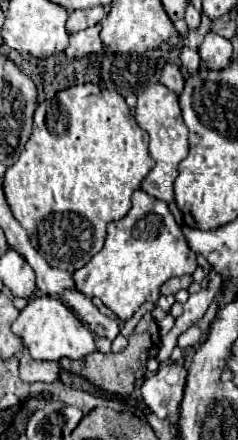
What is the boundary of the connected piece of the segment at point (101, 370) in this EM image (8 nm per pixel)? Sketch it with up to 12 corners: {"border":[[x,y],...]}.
{"border":[[140,318],[122,352],[64,358],[64,370],[106,392],[128,396],[146,372],[158,334]]}

